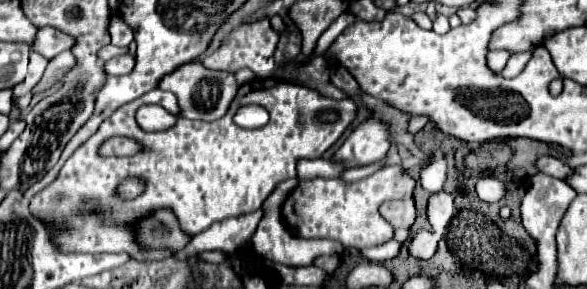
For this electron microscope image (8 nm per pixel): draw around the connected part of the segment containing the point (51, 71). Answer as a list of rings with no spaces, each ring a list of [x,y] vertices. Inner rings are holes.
[[[61,52],[61,54],[57,54],[57,56],[49,62],[49,66],[47,66],[43,78],[39,80],[39,84],[33,88],[33,94],[35,94],[35,92],[41,92],[41,90],[47,90],[53,82],[61,80],[61,78],[65,76],[65,70],[71,68],[73,64],[75,64],[73,54],[69,54],[69,52]]]

